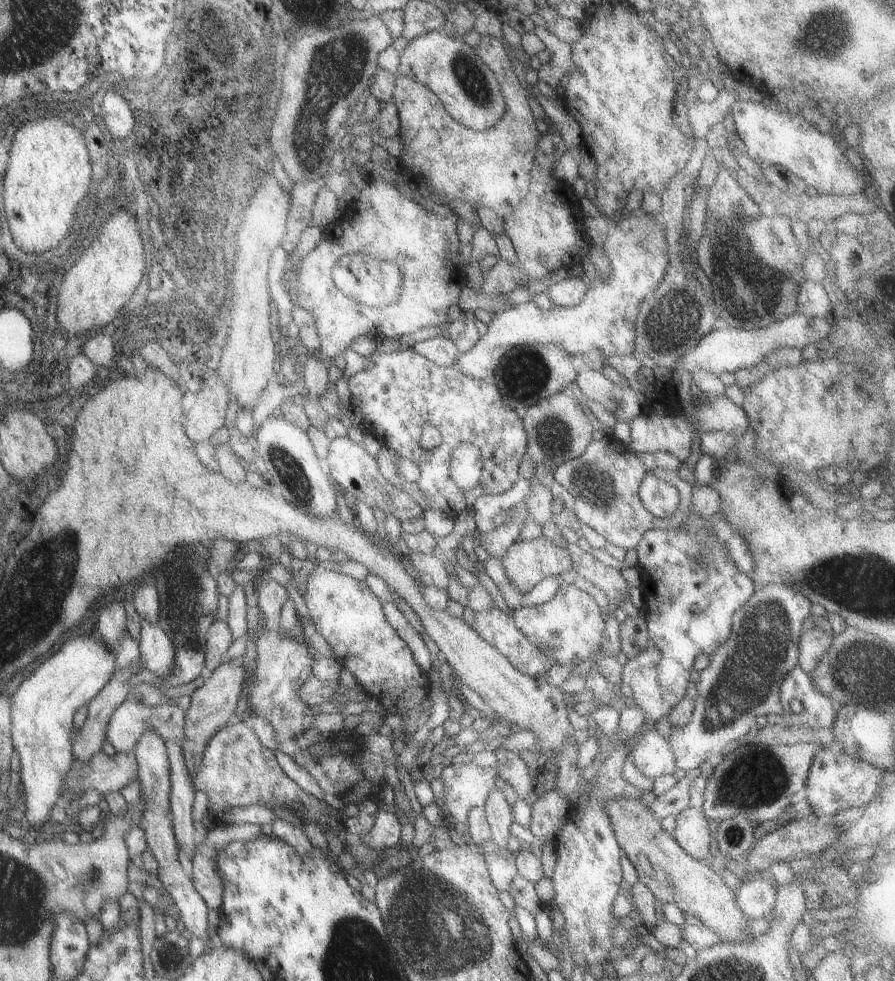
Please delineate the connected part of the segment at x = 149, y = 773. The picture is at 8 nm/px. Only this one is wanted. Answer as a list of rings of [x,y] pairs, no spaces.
[[[145,731],[133,745],[132,753],[136,760],[136,779],[139,783],[142,813],[137,826],[143,831],[146,850],[151,852],[158,864],[157,877],[163,888],[168,892],[178,918],[191,936],[202,938],[206,931],[207,907],[199,893],[194,889],[191,879],[183,873],[183,868],[177,859],[178,846],[174,839],[174,832],[170,821],[169,791],[170,776],[169,763],[164,742],[153,732]]]

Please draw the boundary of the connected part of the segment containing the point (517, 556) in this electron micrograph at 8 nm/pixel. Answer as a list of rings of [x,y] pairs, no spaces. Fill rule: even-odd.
[[[541,534],[530,541],[513,542],[500,561],[507,580],[520,593],[531,590],[549,575],[571,569],[565,548],[554,545]]]

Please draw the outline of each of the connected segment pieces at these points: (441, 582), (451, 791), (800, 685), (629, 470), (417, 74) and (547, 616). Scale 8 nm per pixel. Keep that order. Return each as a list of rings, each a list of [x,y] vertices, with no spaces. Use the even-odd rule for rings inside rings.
[[[407,552],[409,562],[415,568],[415,572],[419,574],[419,582],[427,587],[437,587],[438,589],[447,588],[447,572],[440,558],[432,553]]]
[[[473,761],[450,763],[440,769],[443,797],[436,807],[453,822],[464,824],[469,810],[483,806],[489,791],[500,784],[494,767],[480,767]]]
[[[797,664],[782,678],[778,689],[780,711],[767,713],[765,715],[767,723],[784,727],[805,726],[807,729],[832,728],[836,717],[836,712],[832,706],[833,702],[814,690],[810,674],[802,671]]]
[[[604,436],[600,440],[591,439],[579,456],[562,462],[551,471],[554,481],[561,484],[573,496],[572,510],[580,524],[589,526],[601,534],[607,543],[620,546],[626,551],[634,548],[646,530],[678,527],[683,524],[690,512],[693,488],[683,477],[683,473],[675,474],[661,469],[648,470],[637,457],[634,457],[633,452],[609,436]],[[647,473],[677,489],[680,499],[670,517],[662,519],[649,514],[643,508],[638,497],[638,488]]]
[[[429,31],[411,39],[399,54],[395,75],[416,80],[432,90],[441,100],[445,112],[461,126],[471,130],[485,130],[501,118],[504,102],[499,83],[474,48],[462,39],[448,37],[441,31]]]
[[[561,583],[547,602],[534,607],[517,607],[512,620],[515,621],[517,630],[546,656],[550,666],[561,666],[597,657],[605,621],[601,613],[586,591],[577,585]]]

